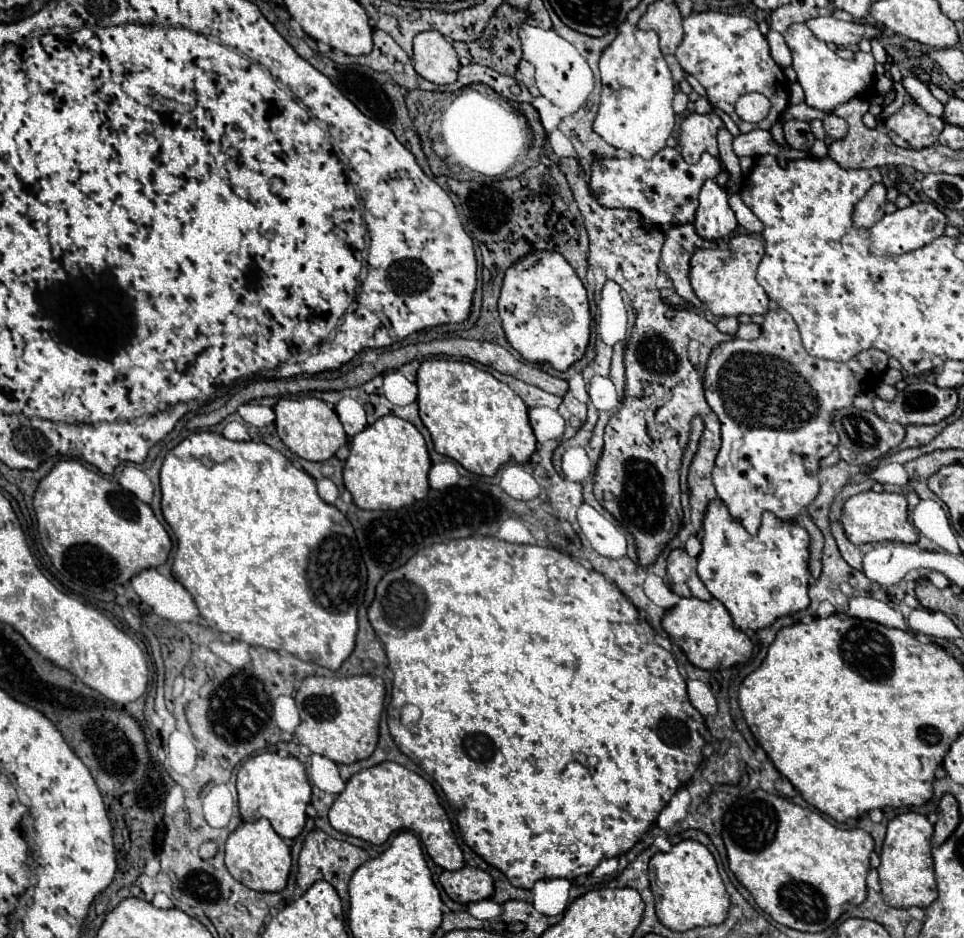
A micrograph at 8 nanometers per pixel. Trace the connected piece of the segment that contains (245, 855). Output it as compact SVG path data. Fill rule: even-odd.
M258 819L254 823L240 823L226 839L226 867L230 875L242 885L254 891L284 891L290 873L290 847L272 829L268 819Z

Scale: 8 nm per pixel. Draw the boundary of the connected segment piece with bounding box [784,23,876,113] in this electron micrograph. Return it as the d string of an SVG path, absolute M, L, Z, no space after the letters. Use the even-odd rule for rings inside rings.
M794 23L784 33L784 39L792 53L792 67L798 73L798 83L804 89L804 103L812 109L832 113L836 105L842 105L856 97L866 97L874 89L874 57L872 55L858 55L854 59L838 57L828 45L816 39L808 27ZM820 95L820 101L818 101Z

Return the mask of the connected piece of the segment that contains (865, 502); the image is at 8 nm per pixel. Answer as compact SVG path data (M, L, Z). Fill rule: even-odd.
M870 489L870 491L850 497L842 509L842 525L844 525L846 537L854 545L876 543L876 541L900 541L900 543L916 543L918 541L916 529L908 521L906 497L900 493L886 493L886 491L876 493Z

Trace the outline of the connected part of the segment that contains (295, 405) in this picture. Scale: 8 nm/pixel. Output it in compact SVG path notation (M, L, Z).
M296 397L296 399L278 399L274 405L276 413L276 431L284 445L298 457L306 461L326 461L334 457L334 453L348 443L344 427L336 415L336 411L316 397Z

